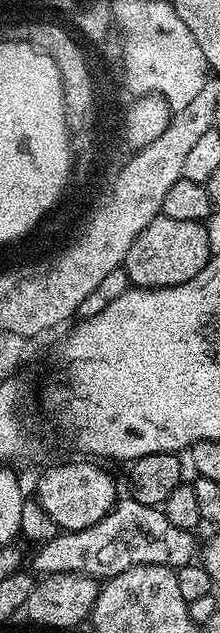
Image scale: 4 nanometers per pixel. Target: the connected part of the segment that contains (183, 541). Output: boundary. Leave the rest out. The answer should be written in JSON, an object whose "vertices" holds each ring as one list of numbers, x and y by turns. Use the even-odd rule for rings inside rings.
{"vertices":[[123,498,118,501,113,510,107,514,97,524,90,528,72,531,59,532,53,539,46,540,36,550,38,550,32,560,30,557,30,569,38,575,46,574,85,574,98,580,108,580,128,568,138,567,139,564,159,564,160,566,177,569,194,561,199,550,199,544,194,540,192,531,175,527,167,520,164,511,158,507,139,504,132,498]]}

